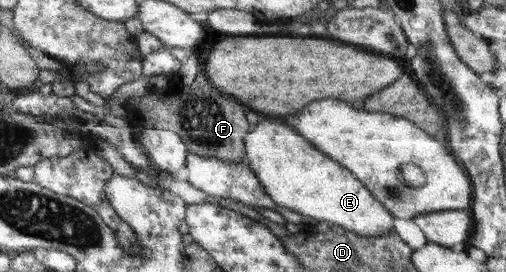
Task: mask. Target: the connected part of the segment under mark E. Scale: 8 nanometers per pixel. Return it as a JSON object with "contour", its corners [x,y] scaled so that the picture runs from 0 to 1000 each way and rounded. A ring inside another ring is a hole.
{"contour":[[[526,438],[522,452],[494,478],[482,518],[488,548],[486,599],[506,632],[530,717],[551,757],[583,776],[601,801],[646,813],[650,827],[670,827],[719,871],[759,871],[777,849],[781,790],[739,724],[719,669],[668,592],[632,559],[617,522],[593,500],[573,460],[561,460],[545,438]]]}

